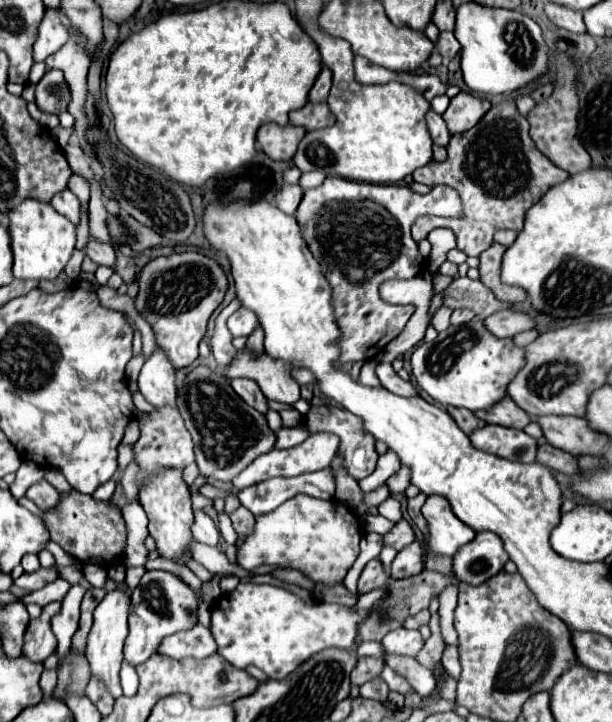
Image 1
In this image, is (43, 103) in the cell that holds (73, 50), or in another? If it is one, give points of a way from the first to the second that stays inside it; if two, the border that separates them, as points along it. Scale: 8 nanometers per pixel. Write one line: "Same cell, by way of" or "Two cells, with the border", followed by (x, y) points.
Two cells, with the border (48, 69), (61, 70), (71, 89), (72, 100), (67, 111)

